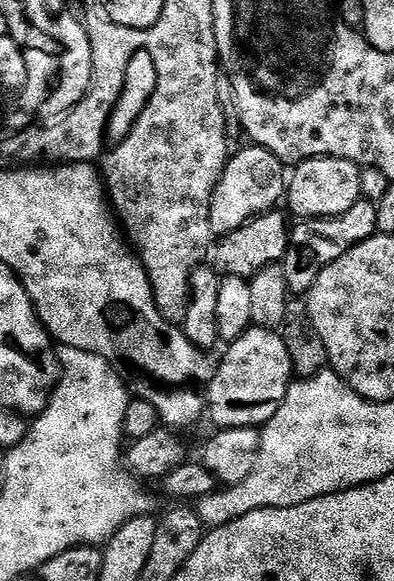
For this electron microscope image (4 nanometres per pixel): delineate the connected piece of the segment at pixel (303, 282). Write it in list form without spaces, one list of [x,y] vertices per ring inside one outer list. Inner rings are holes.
[[[363,197],[351,209],[346,209],[346,213],[342,213],[338,217],[305,219],[297,222],[291,228],[288,237],[288,252],[282,260],[289,292],[296,297],[307,296],[314,281],[318,281],[318,273],[322,273],[322,269],[326,269],[326,265],[334,265],[334,261],[338,261],[338,257],[342,257],[342,253],[354,249],[354,245],[377,234],[377,225],[376,204]]]

